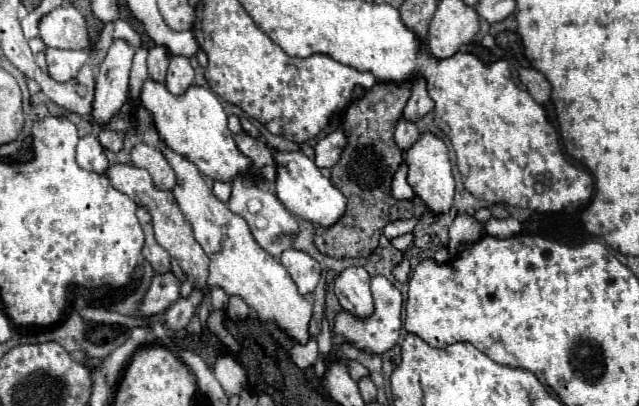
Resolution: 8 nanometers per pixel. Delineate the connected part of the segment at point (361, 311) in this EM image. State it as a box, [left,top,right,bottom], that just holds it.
[334,266,374,316]

